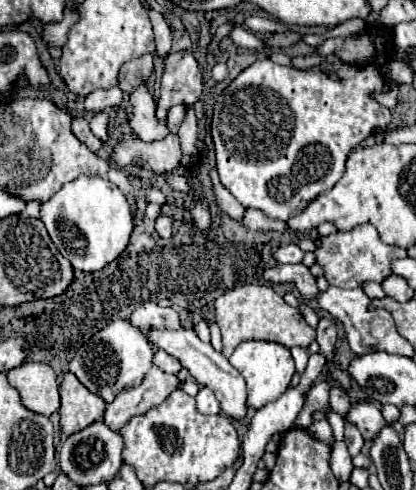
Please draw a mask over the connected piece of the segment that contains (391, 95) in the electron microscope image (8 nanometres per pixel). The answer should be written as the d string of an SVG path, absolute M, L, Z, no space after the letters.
M396 85L393 90L391 90L388 93L377 93L374 92L372 96L374 96L374 99L382 104L383 106L386 106L387 108L391 109L397 104L397 96L399 92L399 85Z

